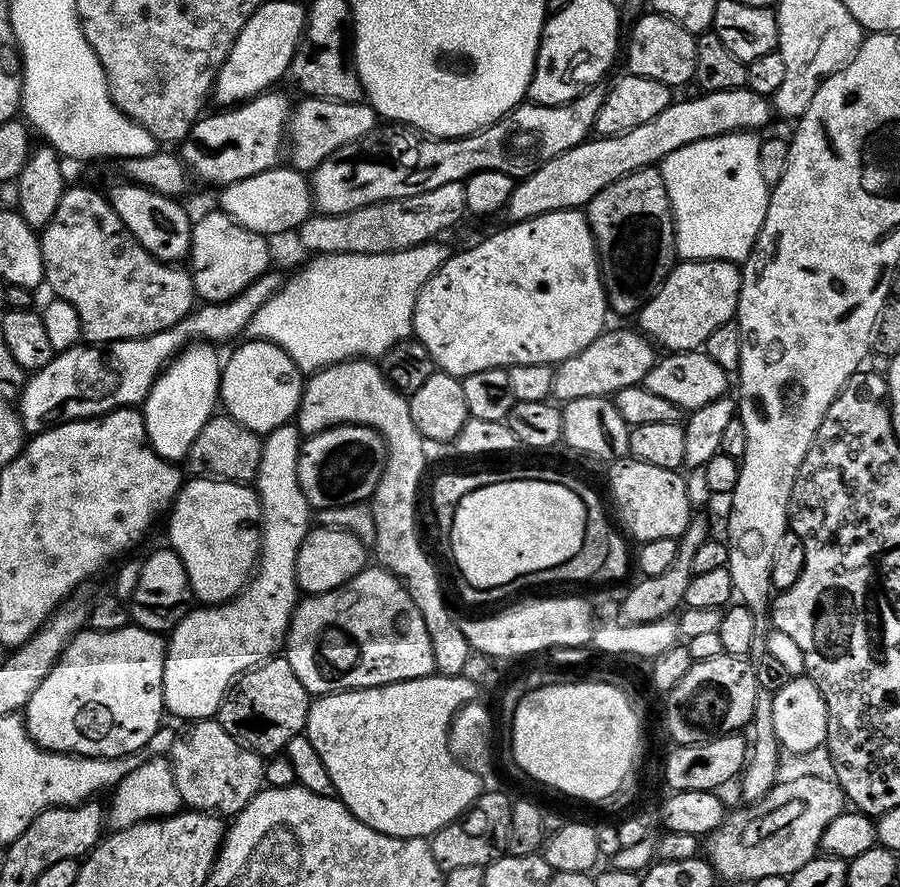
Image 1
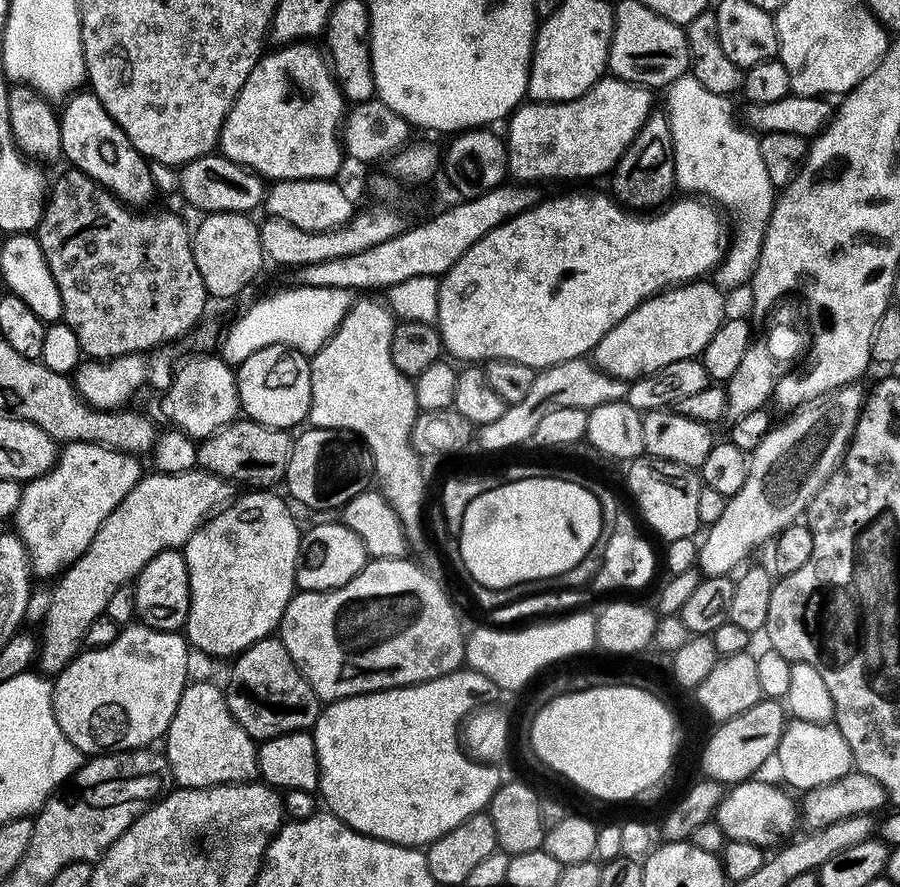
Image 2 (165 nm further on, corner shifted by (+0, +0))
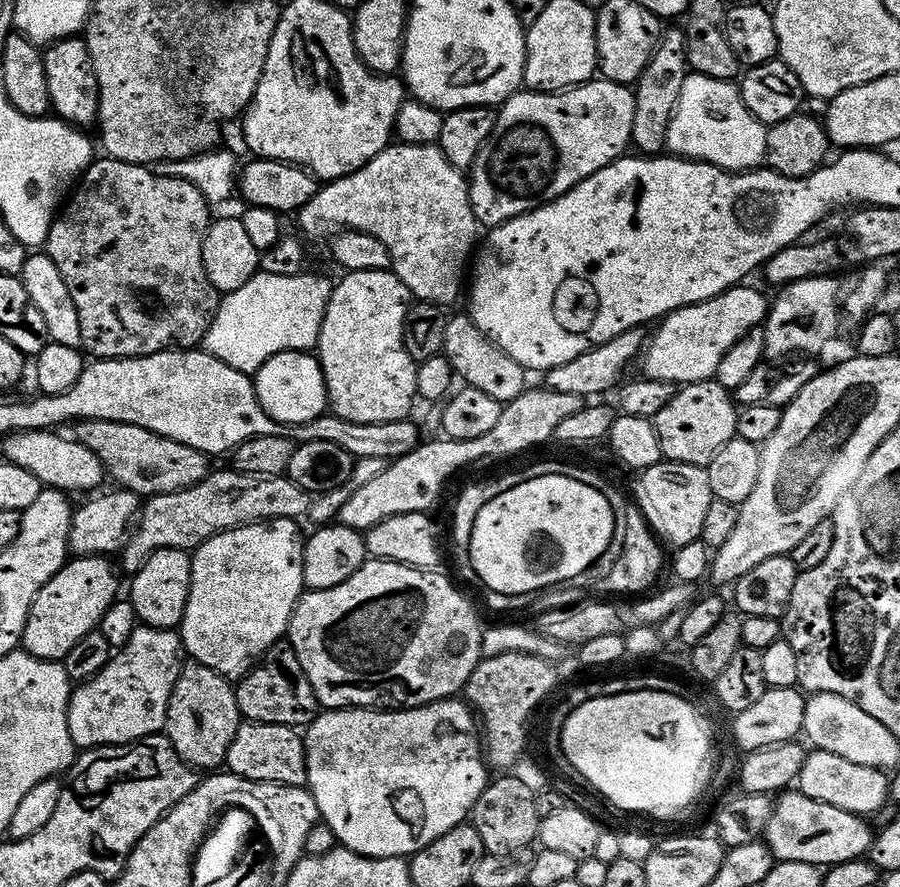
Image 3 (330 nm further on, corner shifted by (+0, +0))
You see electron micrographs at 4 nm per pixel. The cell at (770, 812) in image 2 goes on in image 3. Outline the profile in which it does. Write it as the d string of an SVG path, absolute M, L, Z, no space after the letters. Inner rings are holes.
M792 788L782 792L775 799L772 808L772 816L765 828L764 841L765 844L767 844L767 846L771 849L772 856L775 861L782 860L782 861L810 862L811 864L817 866L827 866L829 864L837 864L838 862L842 861L859 859L860 857L863 857L867 853L868 849L870 849L871 843L873 842L874 832L873 830L872 831L870 830L869 826L866 823L868 822L863 817L860 817L854 812L840 810L838 807L832 806L829 803L818 802L817 799L812 799L808 795L802 794L799 791L799 789Z

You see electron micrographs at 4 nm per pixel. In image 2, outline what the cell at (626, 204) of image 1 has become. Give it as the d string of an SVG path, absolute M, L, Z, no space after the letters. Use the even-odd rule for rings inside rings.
M653 111L648 117L634 142L630 142L630 146L612 169L610 179L611 195L632 210L659 209L673 195L672 188L677 187L676 145L672 139L672 124L663 111Z

